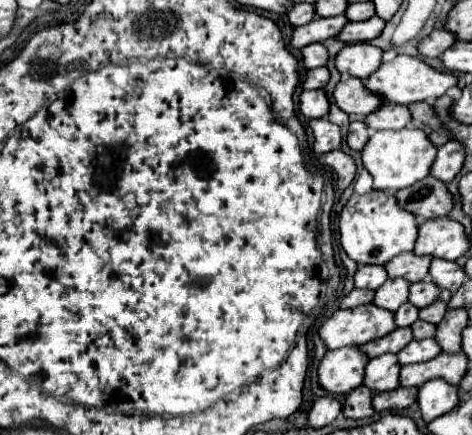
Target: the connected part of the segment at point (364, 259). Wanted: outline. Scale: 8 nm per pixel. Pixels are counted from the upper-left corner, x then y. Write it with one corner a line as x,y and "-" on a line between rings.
370,191
366,195
354,193
340,213
340,245
358,265
386,265
392,257
412,251
418,235
416,217
406,213
388,191

